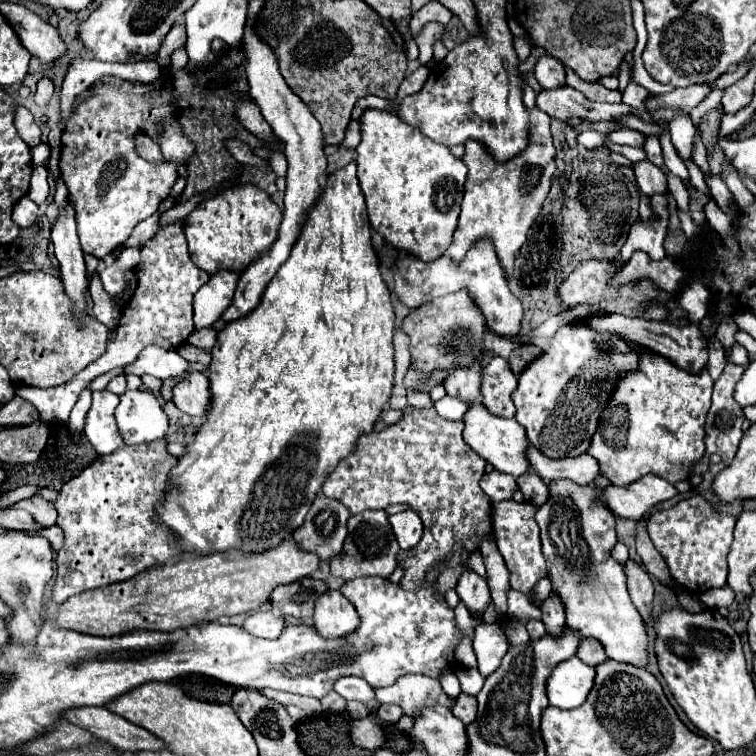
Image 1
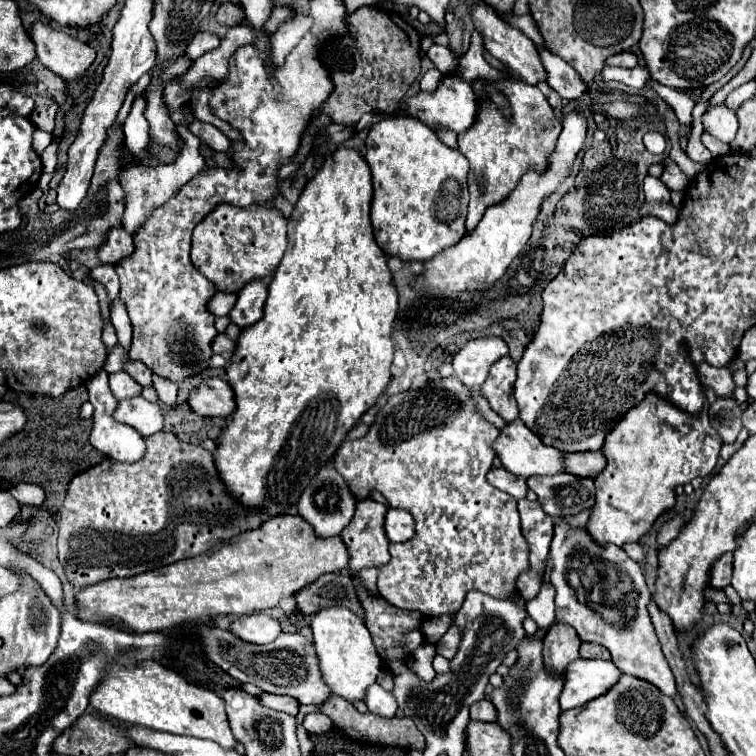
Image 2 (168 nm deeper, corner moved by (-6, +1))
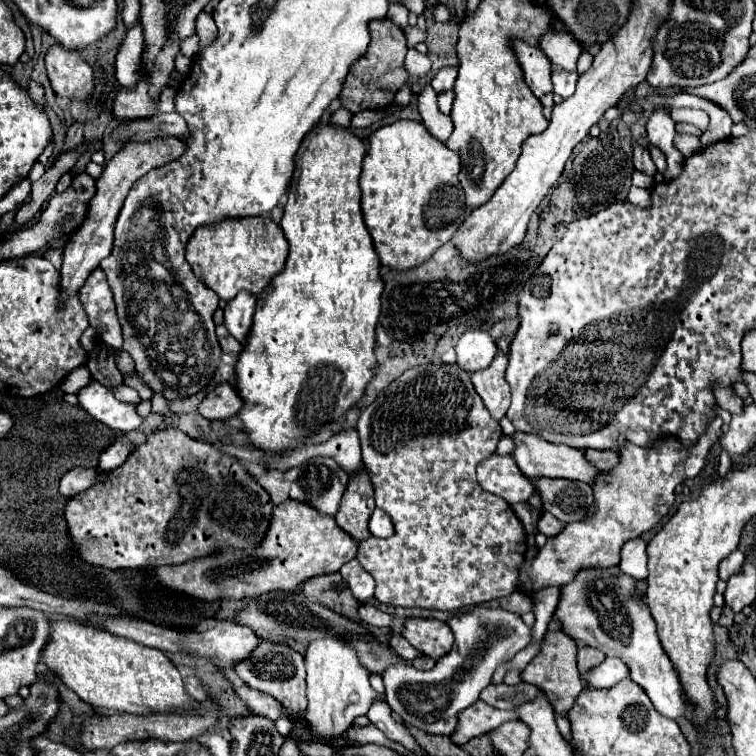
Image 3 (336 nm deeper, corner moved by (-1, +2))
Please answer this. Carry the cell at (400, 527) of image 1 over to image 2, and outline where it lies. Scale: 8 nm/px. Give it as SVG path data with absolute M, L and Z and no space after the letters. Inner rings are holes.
M388 508L386 514L386 534L390 542L406 542L414 536L414 518L408 510Z

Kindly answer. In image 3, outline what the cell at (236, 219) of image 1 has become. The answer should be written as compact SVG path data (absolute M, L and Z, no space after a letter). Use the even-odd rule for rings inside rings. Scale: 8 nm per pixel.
M245 217L235 221L221 221L213 227L199 227L193 237L187 243L187 261L199 281L203 281L209 289L213 289L219 299L231 301L239 291L249 291L253 295L259 295L271 281L281 273L287 259L287 239L279 225L275 225L269 217Z

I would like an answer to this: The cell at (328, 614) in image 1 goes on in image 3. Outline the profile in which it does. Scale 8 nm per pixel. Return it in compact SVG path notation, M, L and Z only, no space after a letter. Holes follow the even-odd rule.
M327 633L323 639L313 641L305 655L307 665L307 709L303 719L309 731L325 741L341 737L359 715L367 715L373 701L385 701L383 695L371 689L369 673L361 667L355 649L341 637Z

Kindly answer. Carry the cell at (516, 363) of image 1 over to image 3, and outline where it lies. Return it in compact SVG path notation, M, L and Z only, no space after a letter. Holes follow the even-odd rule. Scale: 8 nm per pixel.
M511 317L511 319L501 319L499 323L495 323L491 329L489 329L489 335L495 339L497 347L507 355L509 353L509 345L515 337L515 331L519 327L519 319L517 317Z

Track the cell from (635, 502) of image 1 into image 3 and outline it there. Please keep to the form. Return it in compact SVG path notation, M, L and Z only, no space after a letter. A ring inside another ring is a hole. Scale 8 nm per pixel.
M543 513L541 519L537 521L537 531L547 535L547 537L553 537L557 533L561 533L561 529L565 527L565 523L561 523L557 517L553 517L551 513Z

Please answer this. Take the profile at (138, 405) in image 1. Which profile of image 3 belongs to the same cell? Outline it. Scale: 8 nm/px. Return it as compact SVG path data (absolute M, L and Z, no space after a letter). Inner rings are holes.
M91 381L89 385L85 385L85 389L77 393L77 399L87 413L115 431L129 433L143 423L143 419L135 411L135 405L115 399L113 391L99 381Z

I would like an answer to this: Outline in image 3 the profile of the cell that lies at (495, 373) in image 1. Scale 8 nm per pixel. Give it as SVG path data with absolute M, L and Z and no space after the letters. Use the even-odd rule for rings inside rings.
M497 353L493 363L477 373L471 373L471 381L483 399L485 407L495 419L505 417L509 403L511 403L511 389L505 381L505 369L507 369L507 357L503 353Z

